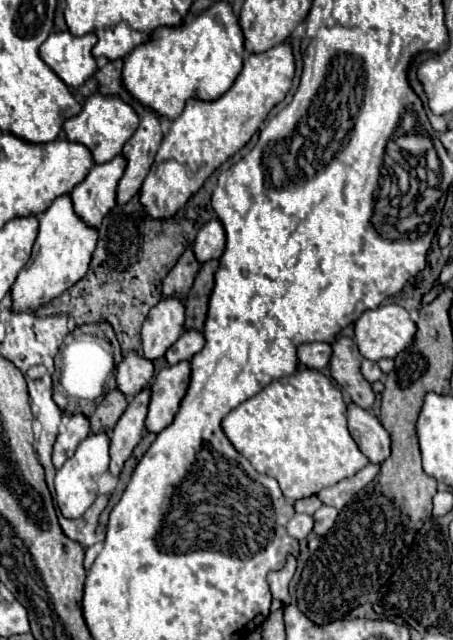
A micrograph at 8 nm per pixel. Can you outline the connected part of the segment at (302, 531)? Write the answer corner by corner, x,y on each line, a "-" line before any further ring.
296,513
296,515
288,521
286,531
288,531
290,537
302,541
302,539
306,539
306,537
312,533
312,527
314,527
314,521
312,521
310,515
300,515
300,513

